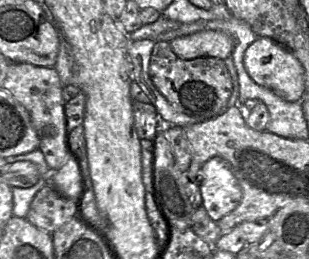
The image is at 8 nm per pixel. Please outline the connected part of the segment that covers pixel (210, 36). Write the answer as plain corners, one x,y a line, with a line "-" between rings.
205,30
173,39
170,46
182,59
191,60
198,57
215,57
228,59
234,48
234,40
221,31

